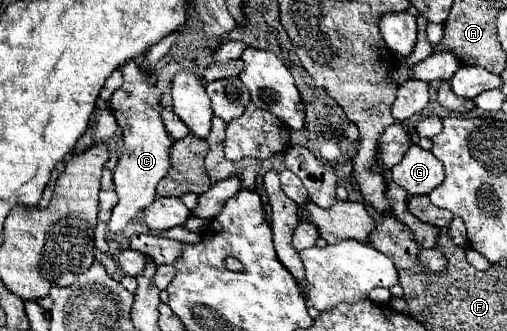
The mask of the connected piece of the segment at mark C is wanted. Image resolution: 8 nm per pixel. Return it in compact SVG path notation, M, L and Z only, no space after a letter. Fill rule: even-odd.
M126 62L122 66L122 76L124 76L124 82L112 94L112 100L110 100L110 108L124 136L122 154L114 168L114 184L116 184L116 194L120 200L114 206L112 218L108 222L108 230L114 234L124 232L124 228L132 222L132 216L136 216L154 200L156 184L166 176L170 168L168 150L172 146L172 140L160 118L160 106L158 106L160 92L150 82L150 74L146 74L138 66L138 62Z

